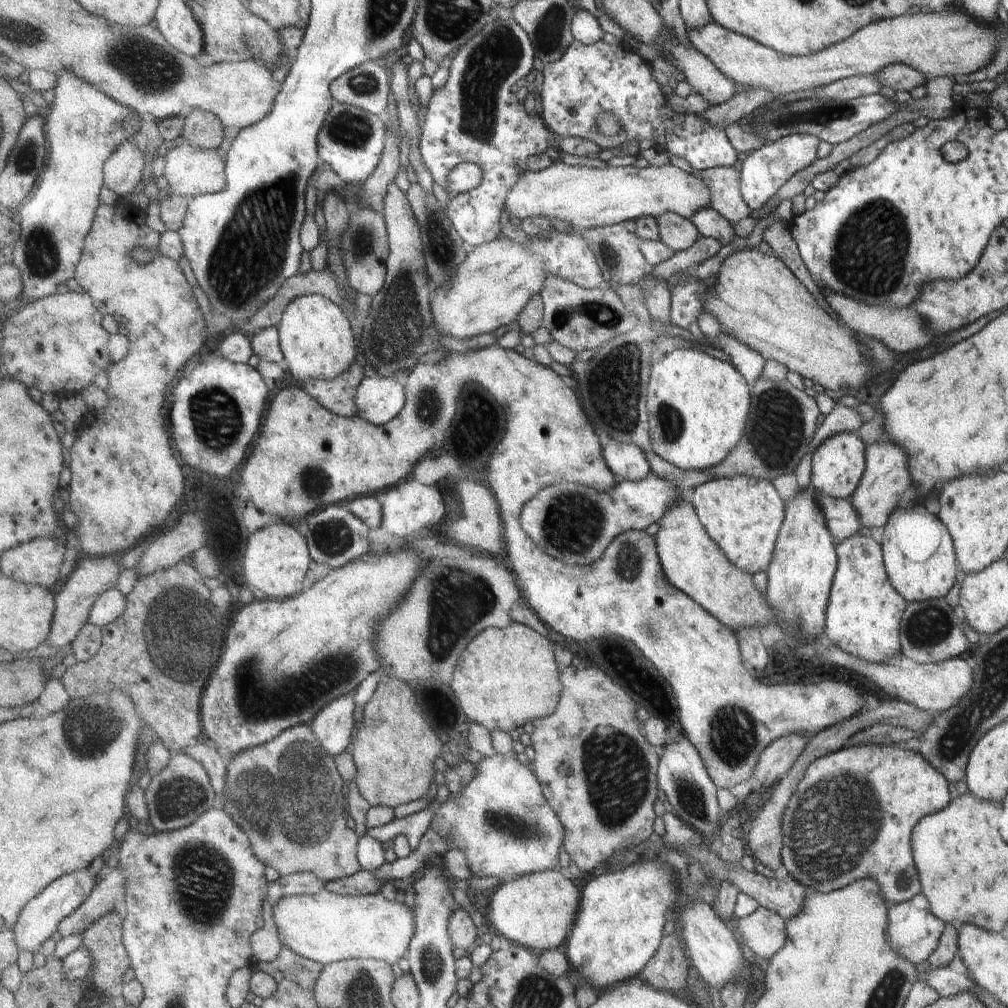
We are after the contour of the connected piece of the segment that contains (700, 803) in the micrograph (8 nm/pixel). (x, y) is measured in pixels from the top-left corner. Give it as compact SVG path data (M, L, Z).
M682 734L680 740L671 741L661 749L662 762L659 783L664 793L677 810L676 814L694 827L702 837L716 832L720 820L720 806L716 800L716 785L702 762L702 755L688 736Z

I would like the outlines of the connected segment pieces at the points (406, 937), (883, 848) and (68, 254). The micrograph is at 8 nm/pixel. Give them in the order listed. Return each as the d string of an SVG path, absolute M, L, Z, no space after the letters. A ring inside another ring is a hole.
M325 890L315 895L282 897L275 908L278 932L285 947L325 965L350 959L384 960L394 966L407 957L416 935L416 911L404 903L402 898L390 901L382 894L372 896L342 895Z
M870 744L870 746L850 746L850 748L844 746L838 752L826 754L826 756L822 756L822 758L818 758L816 762L812 762L812 764L806 768L804 778L798 783L798 788L796 788L796 792L790 797L788 806L786 806L786 810L782 816L783 847L780 858L786 870L788 870L788 877L796 879L798 884L801 884L805 889L810 889L818 894L822 894L822 892L832 892L832 890L836 890L836 888L842 888L842 886L854 882L854 880L860 878L860 876L874 876L874 878L876 878L876 884L878 884L878 888L880 888L882 898L884 898L889 905L908 902L908 900L914 898L917 894L922 893L918 872L916 872L914 858L912 858L912 829L924 816L944 810L951 802L950 795L953 790L953 787L950 786L946 777L942 776L938 770L934 770L934 768L924 760L922 754L907 750L904 744L882 746ZM814 812L826 812L826 828L818 828L818 826L816 826L816 818L812 816ZM808 850L814 850L816 856L810 856Z
M70 70L58 80L52 112L46 119L51 155L47 169L34 195L16 212L22 225L22 240L15 246L14 260L25 280L24 292L7 306L13 314L29 304L58 294L58 286L67 284L78 272L85 255L86 239L93 231L101 207L100 194L106 186L106 162L126 142L134 142L142 132L133 111L100 92L90 82Z

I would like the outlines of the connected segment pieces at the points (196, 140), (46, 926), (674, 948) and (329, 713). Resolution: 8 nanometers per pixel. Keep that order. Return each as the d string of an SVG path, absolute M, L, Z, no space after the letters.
M198 109L188 111L183 136L194 146L216 150L224 144L225 124L214 112Z
M89 869L78 870L74 874L62 876L60 880L46 888L36 900L26 906L16 925L16 942L21 952L33 952L38 954L42 944L52 940L52 935L59 932L64 918L70 918L93 895L99 879Z
M679 933L666 935L658 954L643 970L641 978L660 991L680 992L688 986L691 959Z
M356 695L338 698L324 708L311 723L312 730L318 734L321 746L324 746L332 756L351 751L354 735L360 726L354 720L354 712L358 707Z

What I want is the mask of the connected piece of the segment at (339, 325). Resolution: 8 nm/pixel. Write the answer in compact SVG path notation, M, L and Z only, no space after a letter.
M322 294L302 296L285 310L279 326L288 371L303 384L310 379L336 380L358 361L359 343L345 309Z

